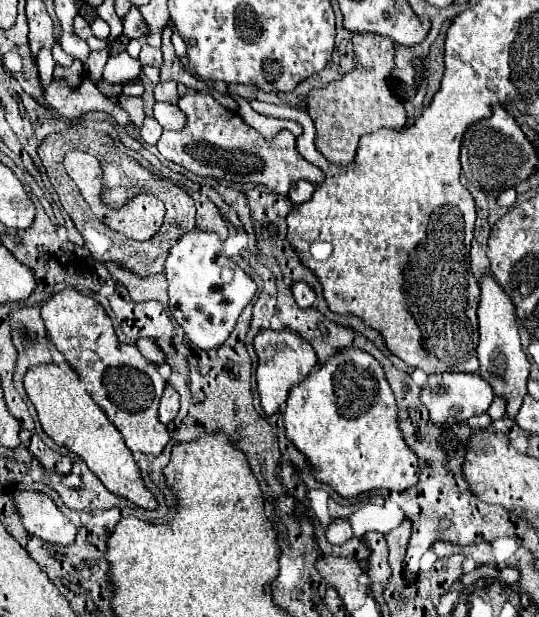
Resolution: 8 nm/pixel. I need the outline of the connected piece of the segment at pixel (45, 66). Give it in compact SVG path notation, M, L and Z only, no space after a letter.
M43 49L39 55L37 55L37 65L39 65L39 73L41 73L41 79L43 79L43 89L51 83L53 79L53 67L55 67L55 59L51 55L51 51Z

